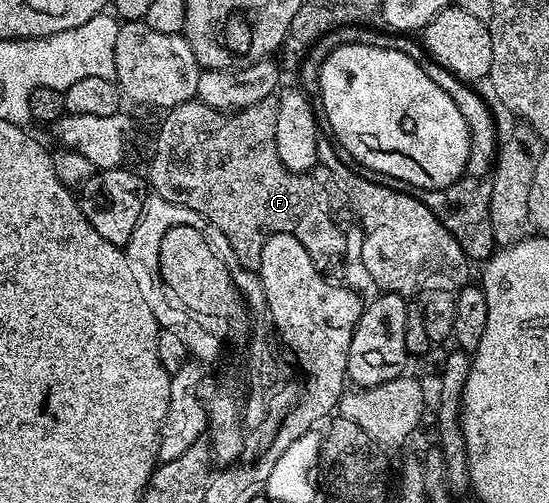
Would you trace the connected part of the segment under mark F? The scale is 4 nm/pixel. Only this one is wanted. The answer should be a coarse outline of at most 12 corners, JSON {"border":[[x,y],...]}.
{"border":[[277,98],[169,108],[153,194],[200,213],[240,265],[288,233],[319,268],[346,231],[276,153]]}

